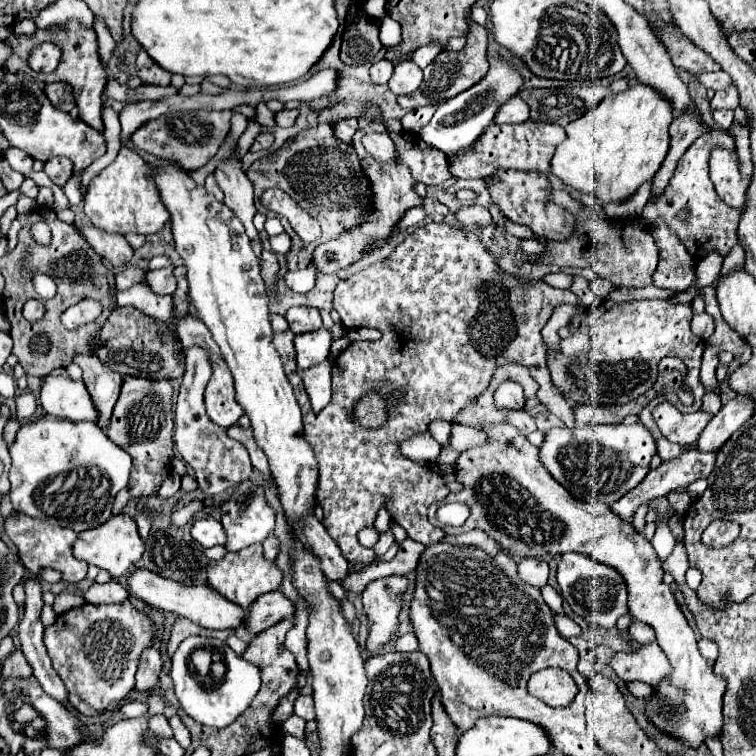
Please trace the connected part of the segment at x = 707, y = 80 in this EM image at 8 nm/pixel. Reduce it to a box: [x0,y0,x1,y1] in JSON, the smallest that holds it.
[691,70,733,90]

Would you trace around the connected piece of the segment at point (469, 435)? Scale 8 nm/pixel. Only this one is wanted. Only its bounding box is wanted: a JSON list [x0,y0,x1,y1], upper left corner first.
[449,424,489,452]

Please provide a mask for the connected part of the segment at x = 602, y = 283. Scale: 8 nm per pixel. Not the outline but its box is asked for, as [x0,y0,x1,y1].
[589,278,613,296]

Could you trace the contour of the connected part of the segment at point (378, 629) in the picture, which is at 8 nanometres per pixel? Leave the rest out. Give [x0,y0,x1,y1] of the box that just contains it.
[363,576,407,652]

